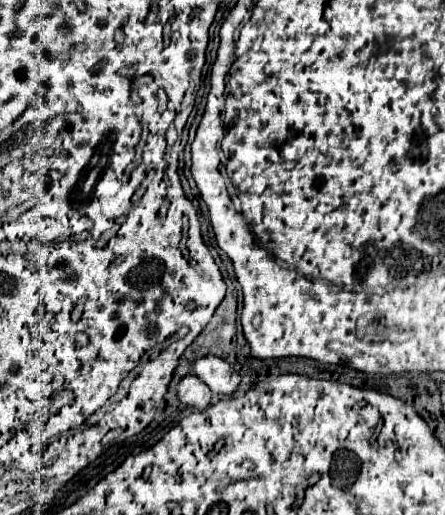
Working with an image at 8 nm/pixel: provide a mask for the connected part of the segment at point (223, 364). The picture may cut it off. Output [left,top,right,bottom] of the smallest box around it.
[194,356,240,396]

